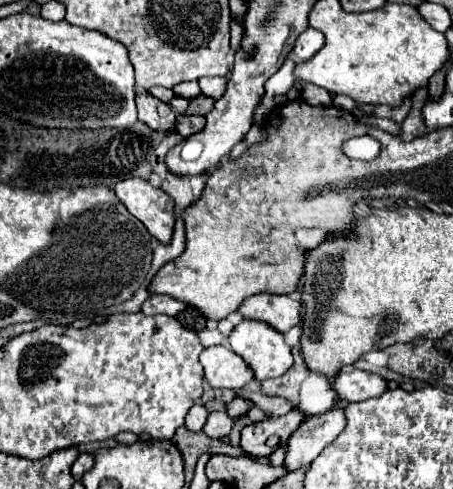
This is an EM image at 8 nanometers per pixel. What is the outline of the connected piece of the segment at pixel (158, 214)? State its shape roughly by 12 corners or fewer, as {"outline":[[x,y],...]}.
{"outline":[[138,177],[114,191],[152,237],[170,243],[174,199]]}

